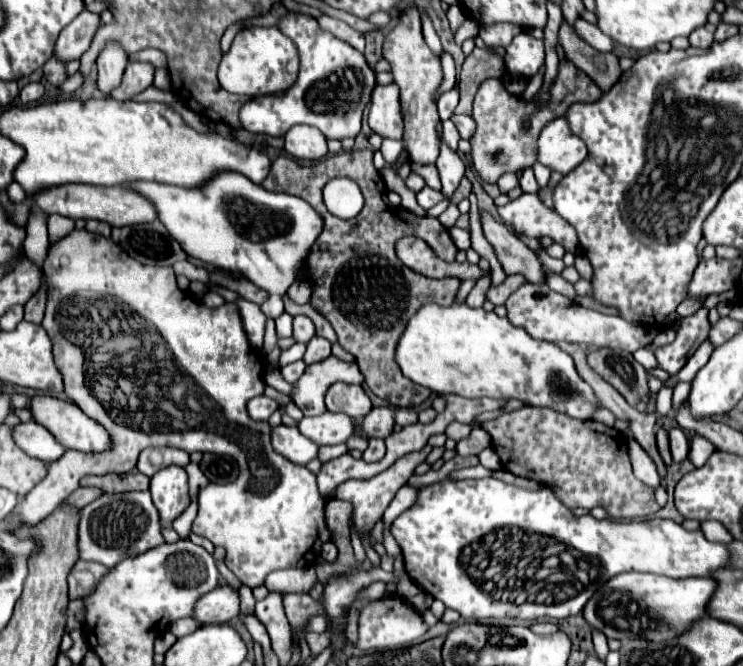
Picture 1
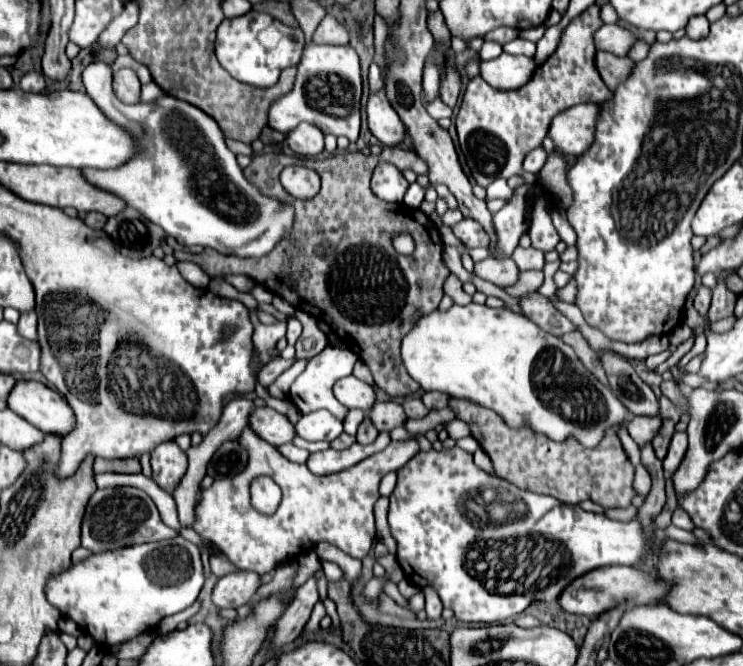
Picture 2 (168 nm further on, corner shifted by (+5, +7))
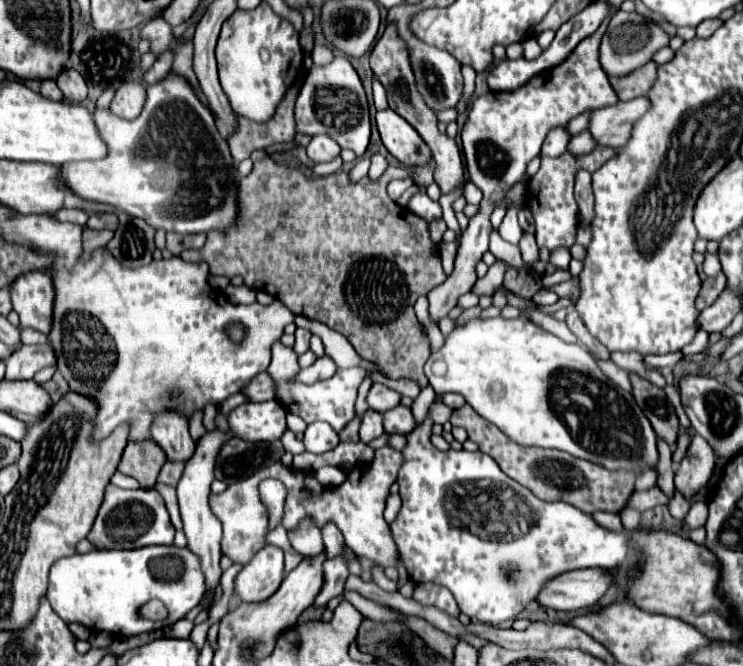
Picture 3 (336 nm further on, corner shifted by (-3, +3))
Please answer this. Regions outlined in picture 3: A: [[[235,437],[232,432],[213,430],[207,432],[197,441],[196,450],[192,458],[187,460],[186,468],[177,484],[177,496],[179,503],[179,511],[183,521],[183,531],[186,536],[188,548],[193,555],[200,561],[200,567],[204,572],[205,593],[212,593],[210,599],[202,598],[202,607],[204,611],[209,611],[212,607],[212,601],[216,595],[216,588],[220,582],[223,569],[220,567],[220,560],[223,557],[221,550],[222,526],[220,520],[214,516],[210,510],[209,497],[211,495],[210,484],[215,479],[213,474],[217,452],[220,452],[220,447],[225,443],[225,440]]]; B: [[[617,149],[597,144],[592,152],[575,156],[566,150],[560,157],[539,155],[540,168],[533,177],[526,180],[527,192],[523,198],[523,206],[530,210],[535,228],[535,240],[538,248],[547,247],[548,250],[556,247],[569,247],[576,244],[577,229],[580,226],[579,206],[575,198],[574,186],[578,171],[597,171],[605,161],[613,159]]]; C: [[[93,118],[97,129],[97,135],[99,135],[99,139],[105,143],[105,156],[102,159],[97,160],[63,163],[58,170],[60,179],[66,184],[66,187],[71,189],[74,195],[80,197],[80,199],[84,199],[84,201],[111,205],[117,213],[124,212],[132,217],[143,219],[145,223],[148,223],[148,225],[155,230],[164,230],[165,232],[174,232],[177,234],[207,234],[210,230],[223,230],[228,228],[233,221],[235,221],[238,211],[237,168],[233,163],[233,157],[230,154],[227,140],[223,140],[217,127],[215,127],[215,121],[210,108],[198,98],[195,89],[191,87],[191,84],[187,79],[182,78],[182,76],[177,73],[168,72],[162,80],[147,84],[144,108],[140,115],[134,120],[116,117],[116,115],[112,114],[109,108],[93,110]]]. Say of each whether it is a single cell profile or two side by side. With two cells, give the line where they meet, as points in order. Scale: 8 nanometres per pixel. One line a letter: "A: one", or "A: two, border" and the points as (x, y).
A: one
B: one
C: one

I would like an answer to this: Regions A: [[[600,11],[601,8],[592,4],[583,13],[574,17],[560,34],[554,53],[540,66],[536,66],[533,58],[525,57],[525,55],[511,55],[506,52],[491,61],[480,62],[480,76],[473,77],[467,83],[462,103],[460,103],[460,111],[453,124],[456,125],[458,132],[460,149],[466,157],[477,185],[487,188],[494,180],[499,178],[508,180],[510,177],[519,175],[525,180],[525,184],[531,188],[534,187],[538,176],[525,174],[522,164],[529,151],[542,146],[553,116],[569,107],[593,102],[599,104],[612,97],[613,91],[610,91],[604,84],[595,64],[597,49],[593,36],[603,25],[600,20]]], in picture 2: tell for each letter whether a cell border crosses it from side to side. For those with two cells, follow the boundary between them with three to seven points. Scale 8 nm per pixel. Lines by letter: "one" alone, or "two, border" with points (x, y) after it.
A: two, border (537, 66), (524, 84), (513, 89), (495, 88), (480, 76)

